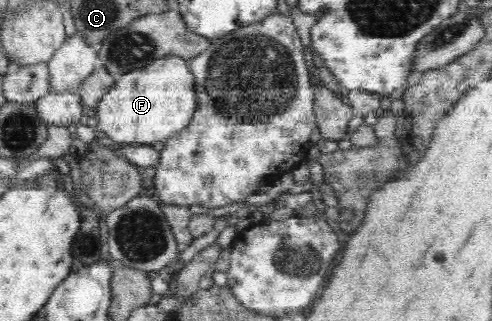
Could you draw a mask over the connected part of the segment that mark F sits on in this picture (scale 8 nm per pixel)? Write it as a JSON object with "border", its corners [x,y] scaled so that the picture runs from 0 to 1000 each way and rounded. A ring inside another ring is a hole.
{"border":[[[341,171],[325,184],[303,190],[291,212],[276,212],[250,227],[236,246],[224,280],[197,318],[195,343],[185,352],[195,368],[201,399],[228,439],[240,449],[293,449],[311,452],[317,439],[335,439],[354,414],[378,402],[390,377],[398,346],[398,293],[386,271],[394,265],[394,237],[382,215],[382,193],[360,171]]]}

